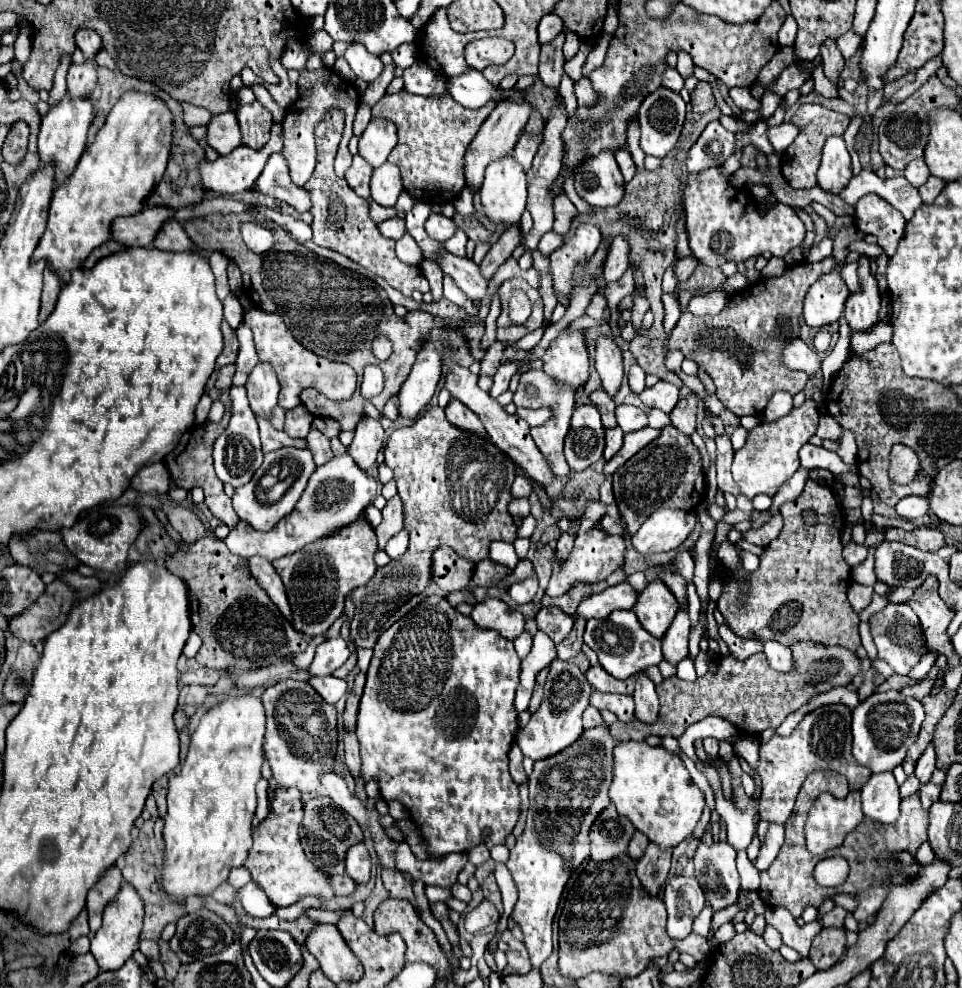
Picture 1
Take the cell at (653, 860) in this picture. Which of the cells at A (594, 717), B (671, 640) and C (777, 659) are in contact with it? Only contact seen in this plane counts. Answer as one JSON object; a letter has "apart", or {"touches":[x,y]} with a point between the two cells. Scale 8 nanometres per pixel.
{"A":"apart","B":"apart","C":"apart"}

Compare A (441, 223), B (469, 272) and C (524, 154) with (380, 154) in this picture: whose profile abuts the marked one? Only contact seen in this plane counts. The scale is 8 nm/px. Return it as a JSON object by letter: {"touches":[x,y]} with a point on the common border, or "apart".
{"A":"apart","B":"apart","C":"apart"}

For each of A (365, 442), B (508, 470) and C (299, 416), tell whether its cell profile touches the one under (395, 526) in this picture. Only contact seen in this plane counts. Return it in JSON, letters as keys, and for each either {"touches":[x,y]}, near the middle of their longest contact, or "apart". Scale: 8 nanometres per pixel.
{"A":"apart","B":{"touches":[402,508]},"C":"apart"}

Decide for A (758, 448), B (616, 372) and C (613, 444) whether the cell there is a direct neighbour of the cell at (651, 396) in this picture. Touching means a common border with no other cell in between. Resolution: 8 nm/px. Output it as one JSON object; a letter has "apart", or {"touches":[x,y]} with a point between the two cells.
{"A":"apart","B":"apart","C":"apart"}

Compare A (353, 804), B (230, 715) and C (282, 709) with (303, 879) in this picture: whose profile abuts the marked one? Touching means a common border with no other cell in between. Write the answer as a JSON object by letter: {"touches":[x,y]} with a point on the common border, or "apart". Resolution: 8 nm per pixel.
{"A":"apart","B":{"touches":[252,843]},"C":{"touches":[290,787]}}

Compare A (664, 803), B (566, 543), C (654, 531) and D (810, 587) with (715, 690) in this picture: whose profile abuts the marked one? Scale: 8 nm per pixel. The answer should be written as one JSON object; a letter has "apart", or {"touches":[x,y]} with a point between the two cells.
{"A":{"touches":[631,740]},"B":"apart","C":"apart","D":{"touches":[823,645]}}

